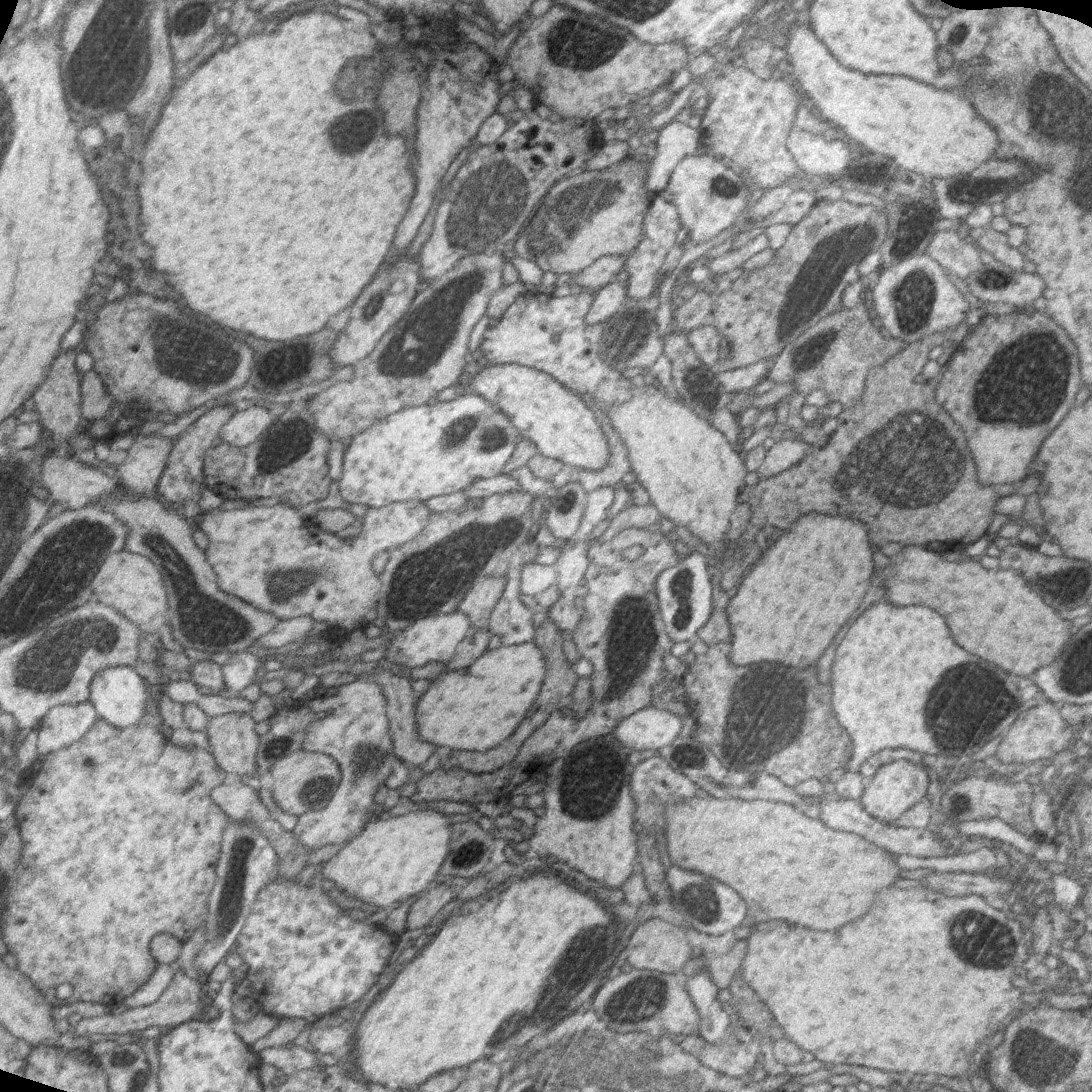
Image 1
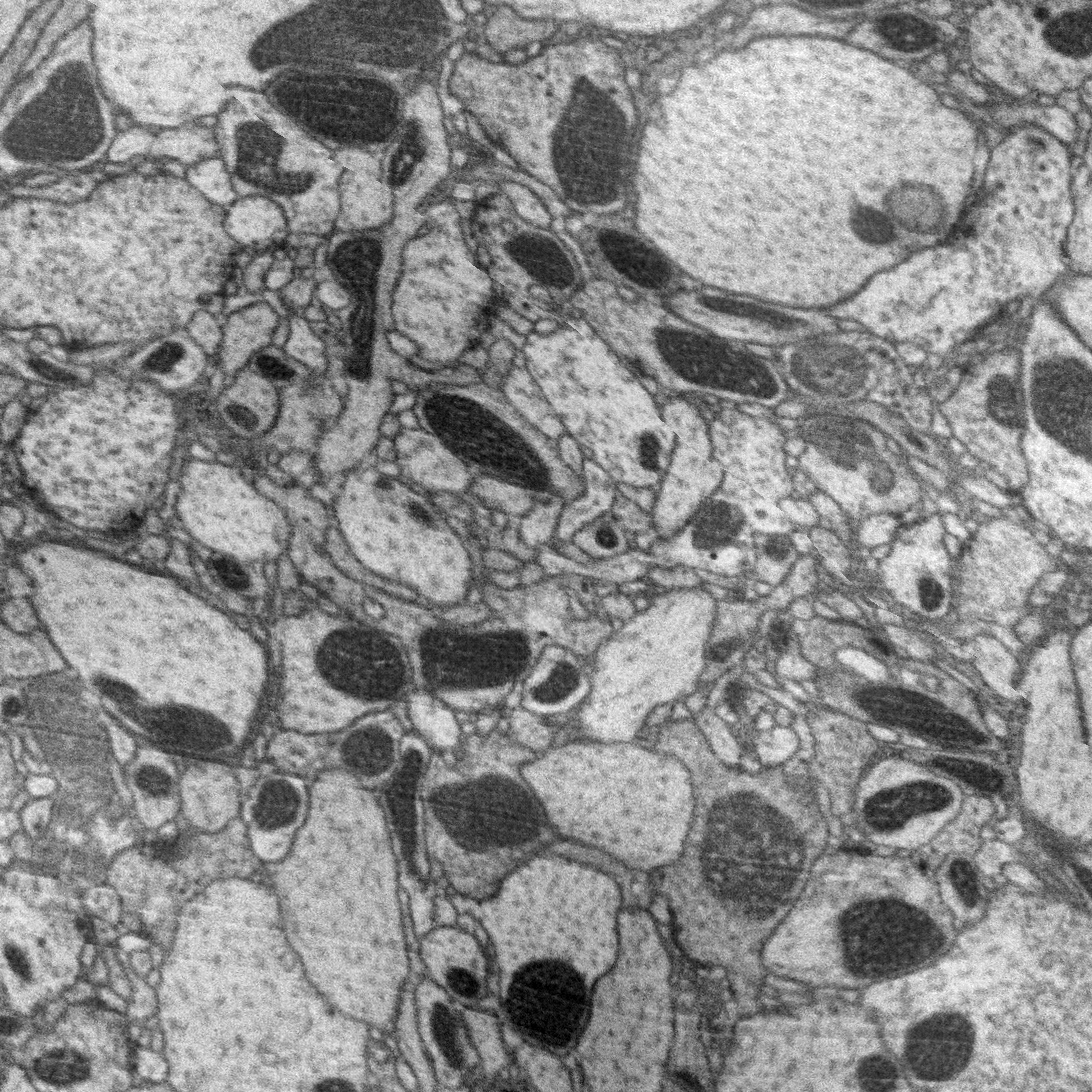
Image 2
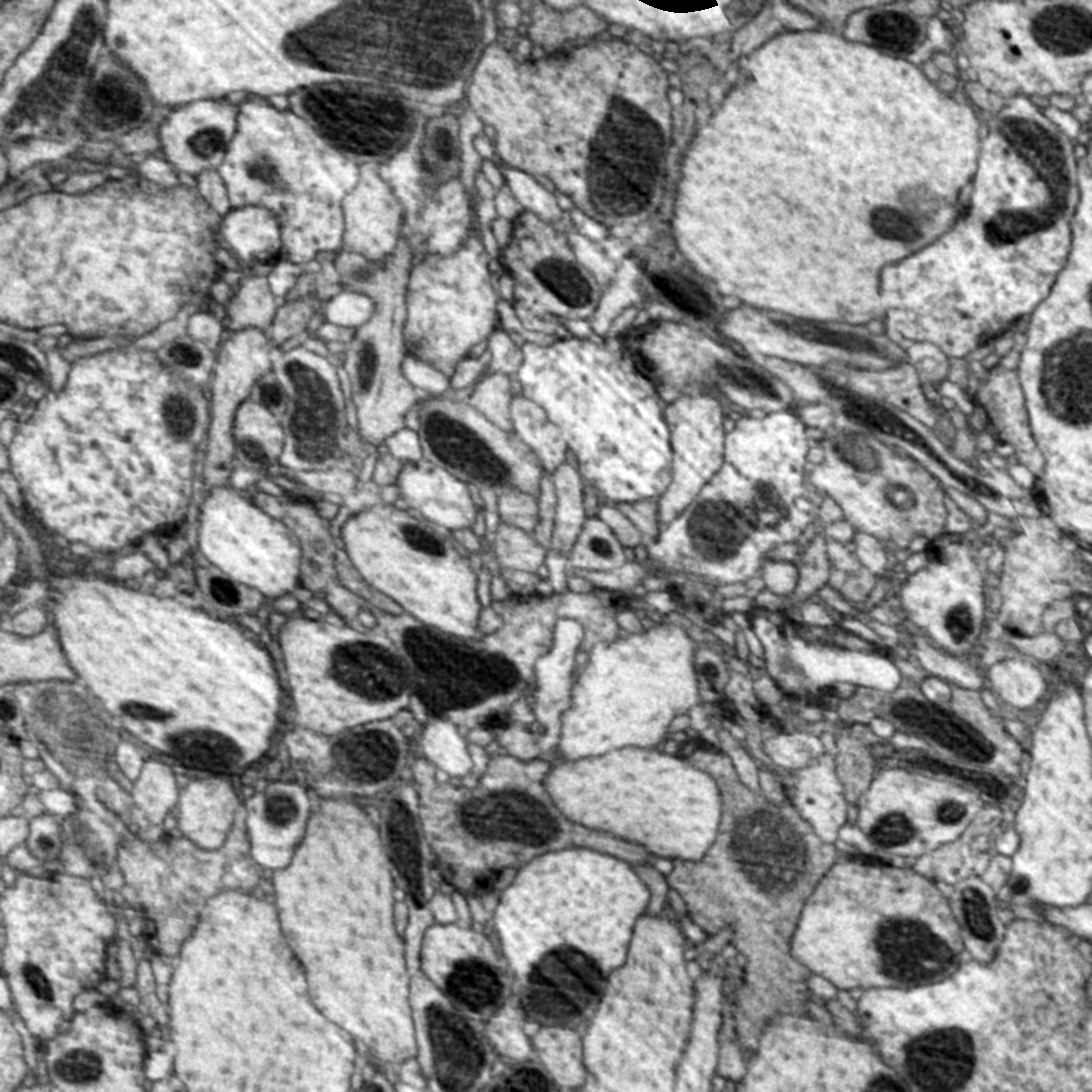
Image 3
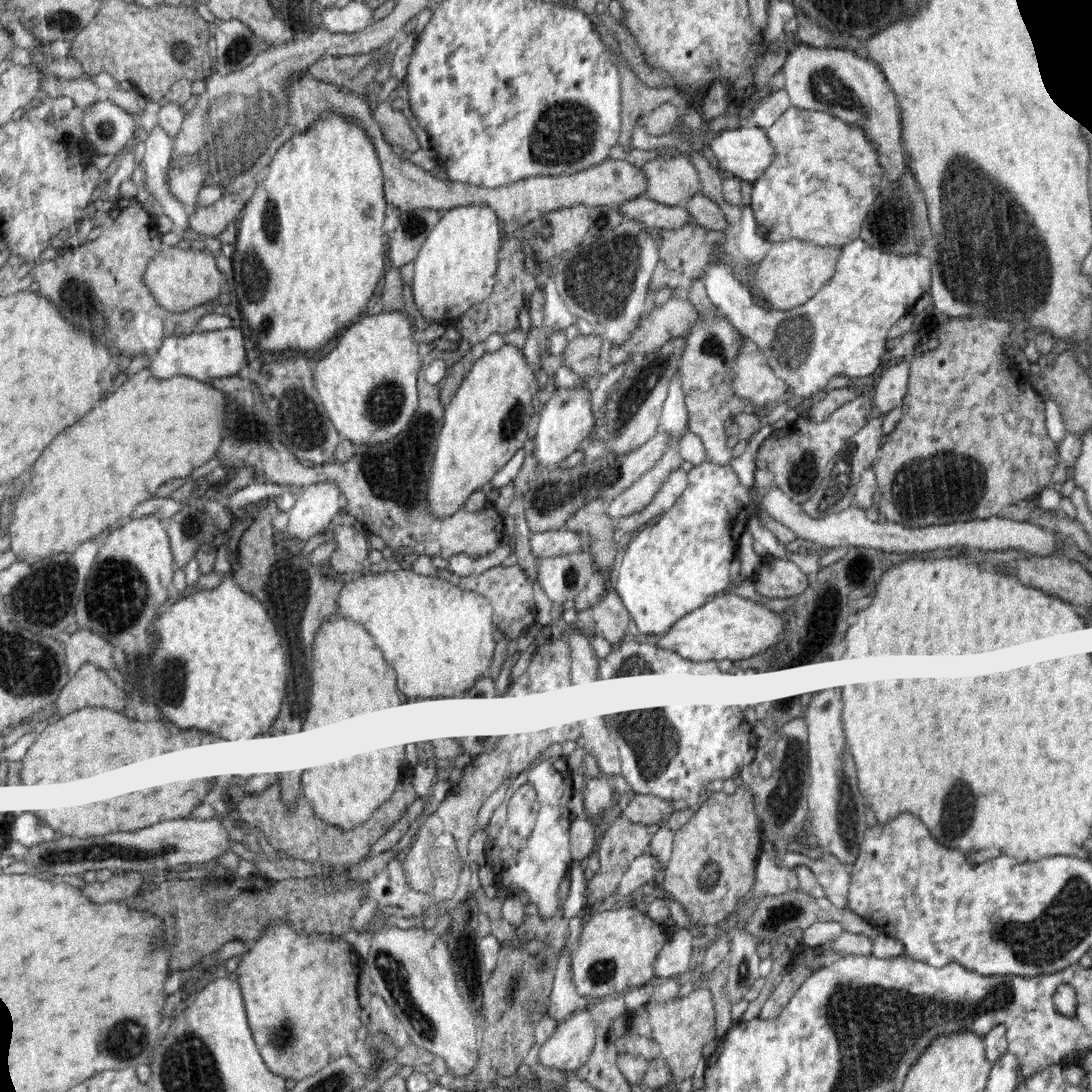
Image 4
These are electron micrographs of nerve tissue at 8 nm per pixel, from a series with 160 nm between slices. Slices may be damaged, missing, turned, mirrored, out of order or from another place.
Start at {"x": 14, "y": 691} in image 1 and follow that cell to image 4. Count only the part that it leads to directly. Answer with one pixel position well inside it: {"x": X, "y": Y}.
{"x": 824, "y": 173}

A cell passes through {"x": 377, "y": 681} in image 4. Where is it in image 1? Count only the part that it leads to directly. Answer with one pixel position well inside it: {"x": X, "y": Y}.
{"x": 789, "y": 607}

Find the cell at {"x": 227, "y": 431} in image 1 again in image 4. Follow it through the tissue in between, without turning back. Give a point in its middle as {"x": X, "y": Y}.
{"x": 889, "y": 393}

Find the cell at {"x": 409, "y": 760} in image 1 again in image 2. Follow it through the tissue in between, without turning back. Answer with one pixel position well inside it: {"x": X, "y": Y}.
{"x": 367, "y": 262}

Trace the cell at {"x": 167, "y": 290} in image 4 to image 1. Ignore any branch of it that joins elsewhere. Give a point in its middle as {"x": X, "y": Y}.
{"x": 658, "y": 945}

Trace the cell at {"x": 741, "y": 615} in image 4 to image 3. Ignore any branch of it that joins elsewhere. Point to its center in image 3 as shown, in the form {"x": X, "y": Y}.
{"x": 696, "y": 424}

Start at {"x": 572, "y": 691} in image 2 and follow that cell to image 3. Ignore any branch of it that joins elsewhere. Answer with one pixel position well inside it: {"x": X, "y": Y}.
{"x": 553, "y": 695}

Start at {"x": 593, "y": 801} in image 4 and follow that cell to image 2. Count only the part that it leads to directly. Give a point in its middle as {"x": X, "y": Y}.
{"x": 777, "y": 555}

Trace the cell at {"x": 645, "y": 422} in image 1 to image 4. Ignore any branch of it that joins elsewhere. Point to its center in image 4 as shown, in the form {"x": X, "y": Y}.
{"x": 438, "y": 639}

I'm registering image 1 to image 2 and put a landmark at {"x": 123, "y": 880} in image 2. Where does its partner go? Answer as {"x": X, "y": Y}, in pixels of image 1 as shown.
{"x": 707, "y": 1054}

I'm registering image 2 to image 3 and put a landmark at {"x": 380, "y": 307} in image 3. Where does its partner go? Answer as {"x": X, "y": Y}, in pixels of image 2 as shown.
{"x": 377, "y": 291}

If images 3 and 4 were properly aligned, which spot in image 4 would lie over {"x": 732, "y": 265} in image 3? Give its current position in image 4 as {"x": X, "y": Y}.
{"x": 876, "y": 617}

